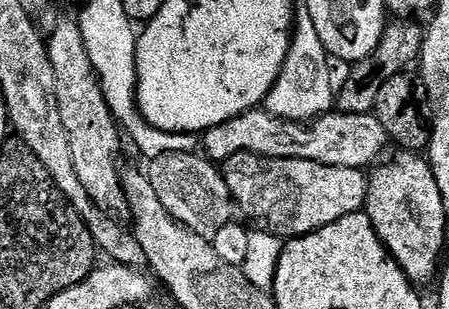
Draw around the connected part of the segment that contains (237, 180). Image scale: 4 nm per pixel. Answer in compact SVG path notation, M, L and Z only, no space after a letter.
M235 154L223 163L222 173L235 209L239 213L241 210L255 229L285 240L312 234L334 224L334 220L342 220L342 216L361 213L368 199L368 174L365 171L334 168L314 160Z

